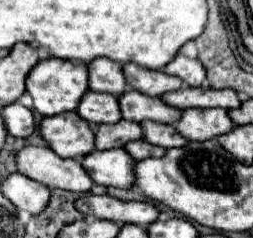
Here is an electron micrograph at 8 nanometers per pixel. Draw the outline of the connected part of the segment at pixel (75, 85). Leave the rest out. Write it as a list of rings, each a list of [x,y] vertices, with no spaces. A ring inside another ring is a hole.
[[[46,59],[40,61],[26,79],[26,89],[34,99],[34,109],[44,115],[60,115],[66,111],[76,111],[82,95],[88,91],[88,67],[74,61],[62,61],[62,59]]]

